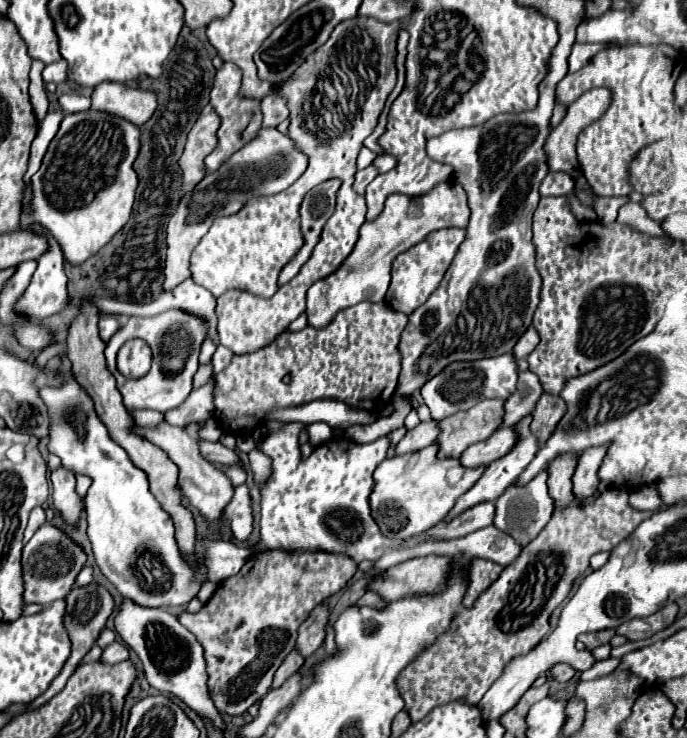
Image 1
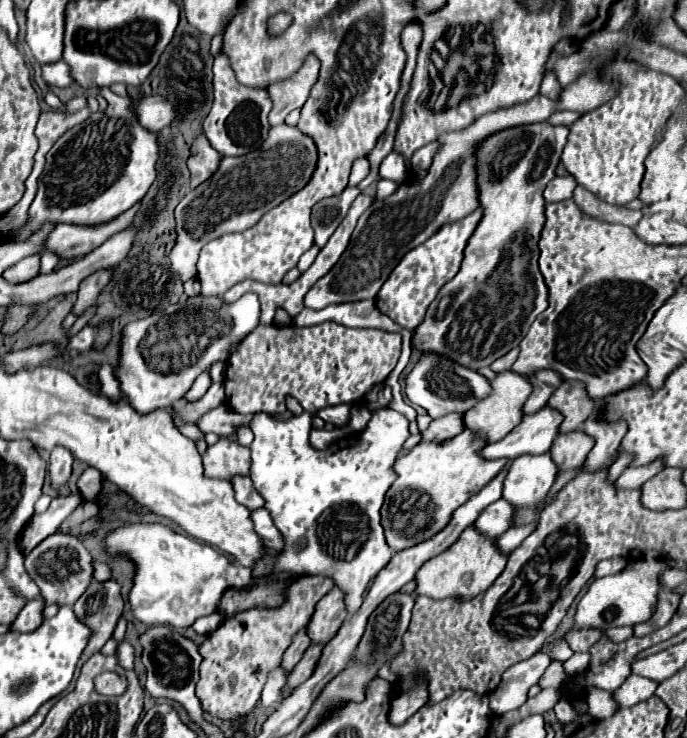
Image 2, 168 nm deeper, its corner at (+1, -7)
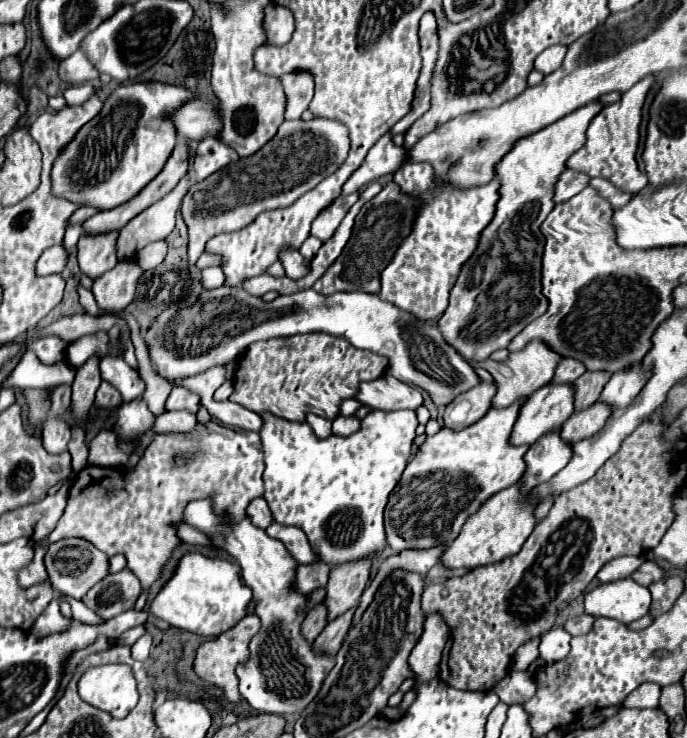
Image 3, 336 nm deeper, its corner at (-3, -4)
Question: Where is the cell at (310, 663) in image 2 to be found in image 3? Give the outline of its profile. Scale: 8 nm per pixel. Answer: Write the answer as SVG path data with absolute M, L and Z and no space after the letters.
M354 609L346 611L344 615L340 615L338 619L330 621L324 631L316 637L314 641L314 649L318 649L318 653L326 653L328 657L334 657L350 629L350 623L352 623L352 615L354 615Z

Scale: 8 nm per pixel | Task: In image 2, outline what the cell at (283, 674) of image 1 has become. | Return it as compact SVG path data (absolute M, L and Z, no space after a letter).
M302 628L302 630L294 636L294 640L292 640L292 644L288 646L288 650L284 652L282 666L286 668L286 672L292 672L292 668L298 664L298 660L302 658L302 654L306 652L308 646L310 646L310 638L308 638L308 634L306 634L306 628Z

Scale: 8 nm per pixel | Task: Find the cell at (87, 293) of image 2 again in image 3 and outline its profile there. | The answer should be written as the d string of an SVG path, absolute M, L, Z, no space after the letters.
M118 233L108 235L82 235L78 241L78 263L80 271L90 279L100 277L102 273L114 269L118 263L116 259L116 237Z

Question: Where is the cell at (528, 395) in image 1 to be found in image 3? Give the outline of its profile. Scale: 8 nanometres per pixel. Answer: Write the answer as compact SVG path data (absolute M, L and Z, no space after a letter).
M562 359L556 367L556 373L552 377L552 381L558 385L564 385L564 383L574 383L582 373L584 373L584 365L580 361L574 361L574 359Z

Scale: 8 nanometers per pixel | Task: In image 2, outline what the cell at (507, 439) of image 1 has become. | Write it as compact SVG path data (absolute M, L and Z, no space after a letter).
M550 406L524 416L522 424L508 432L502 440L488 444L482 450L482 456L488 460L494 458L510 458L522 454L544 454L550 450L554 438L558 436L558 426L562 424L562 414Z

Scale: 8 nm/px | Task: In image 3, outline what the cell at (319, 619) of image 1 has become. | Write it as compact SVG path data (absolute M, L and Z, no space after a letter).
M370 559L356 561L350 565L336 565L330 569L330 579L326 585L326 607L328 621L334 621L350 607L354 607L366 587L370 577Z

